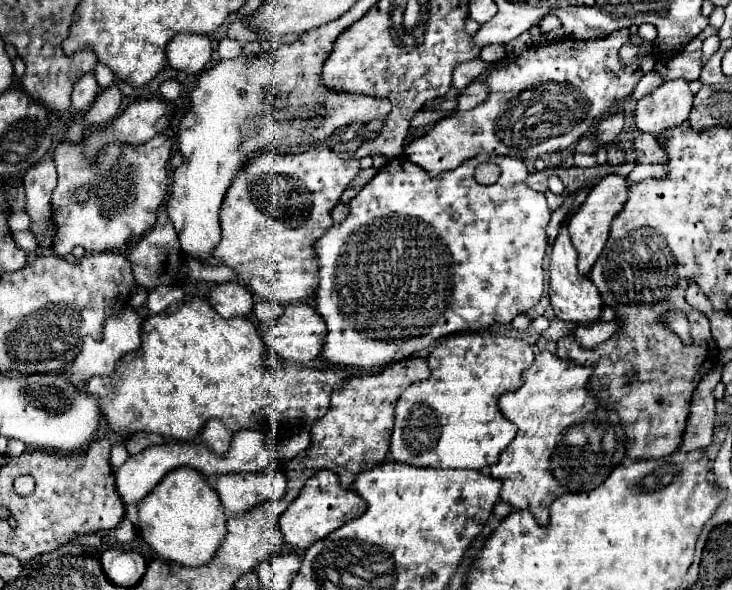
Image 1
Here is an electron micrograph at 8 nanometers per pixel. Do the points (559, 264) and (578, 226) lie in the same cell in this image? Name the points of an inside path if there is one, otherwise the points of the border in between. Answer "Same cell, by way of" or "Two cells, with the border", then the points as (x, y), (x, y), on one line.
Two cells, with the border (567, 221), (570, 240), (572, 241), (572, 244), (574, 245), (576, 252), (578, 253), (577, 269), (579, 270), (580, 274), (587, 276)

